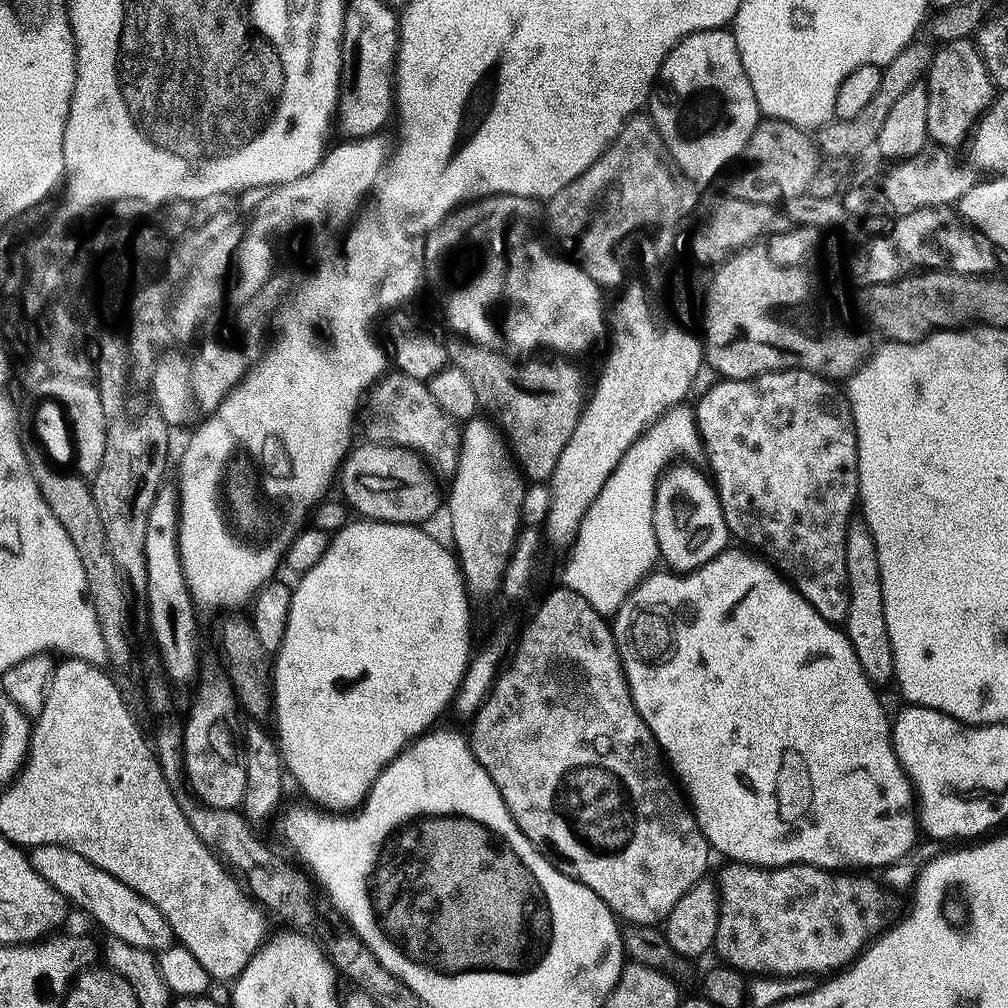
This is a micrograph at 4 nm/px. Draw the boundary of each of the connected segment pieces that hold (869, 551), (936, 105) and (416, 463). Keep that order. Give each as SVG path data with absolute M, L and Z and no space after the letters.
M853 519L846 534L846 635L854 646L856 657L873 685L881 686L893 679L892 643L888 640L888 627L884 621L884 599L880 589L878 550L872 531L863 519Z
M971 39L950 41L935 49L926 77L928 109L926 122L929 137L947 150L955 150L969 139L974 118L987 112L994 99L994 85L983 58Z
M357 443L349 451L338 473L338 484L344 487L344 504L357 517L366 520L381 520L383 524L423 525L423 520L430 519L436 507L442 504L441 493L439 496L435 490L437 481L423 459L407 448L363 443Z

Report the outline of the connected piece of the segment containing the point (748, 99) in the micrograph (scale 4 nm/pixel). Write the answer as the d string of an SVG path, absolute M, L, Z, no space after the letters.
M727 27L711 28L690 34L678 42L678 46L674 46L662 62L660 74L648 97L646 112L652 118L671 163L697 185L710 183L731 160L743 157L762 113L754 98L754 86L750 86L750 78L746 78L746 70L731 31Z

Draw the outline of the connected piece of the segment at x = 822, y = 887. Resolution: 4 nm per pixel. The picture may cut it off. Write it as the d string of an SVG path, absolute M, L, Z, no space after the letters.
M735 862L725 863L725 868L720 872L720 880L718 879L718 895L720 897L720 917L718 918L718 928L716 930L716 943L714 945L715 955L720 955L719 958L725 965L728 965L731 968L735 968L737 972L741 974L749 974L748 972L756 972L752 974L767 974L772 978L789 978L796 976L811 976L811 977L819 977L819 972L828 972L824 974L835 974L840 971L841 968L847 968L849 964L852 963L853 960L856 959L857 956L860 955L861 952L864 951L865 948L868 947L869 944L872 943L873 940L876 939L877 936L880 935L881 932L884 931L885 928L889 927L890 919L888 920L888 911L892 908L892 900L887 896L886 893L883 892L882 889L879 888L878 885L875 884L872 880L867 880L867 875L864 874L856 874L860 876L848 876L852 874L841 874L836 870L829 870L827 868L816 868L813 864L788 864L785 868L757 868L755 864L737 864Z

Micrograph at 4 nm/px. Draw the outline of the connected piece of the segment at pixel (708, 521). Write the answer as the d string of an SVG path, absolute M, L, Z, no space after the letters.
M676 462L665 471L664 475L656 482L656 497L654 498L654 510L652 521L654 522L654 534L656 535L656 551L661 561L665 560L667 567L677 574L687 574L708 564L719 552L729 547L730 533L726 526L726 518L722 514L720 497L716 495L713 483L699 472L691 468L691 463Z

